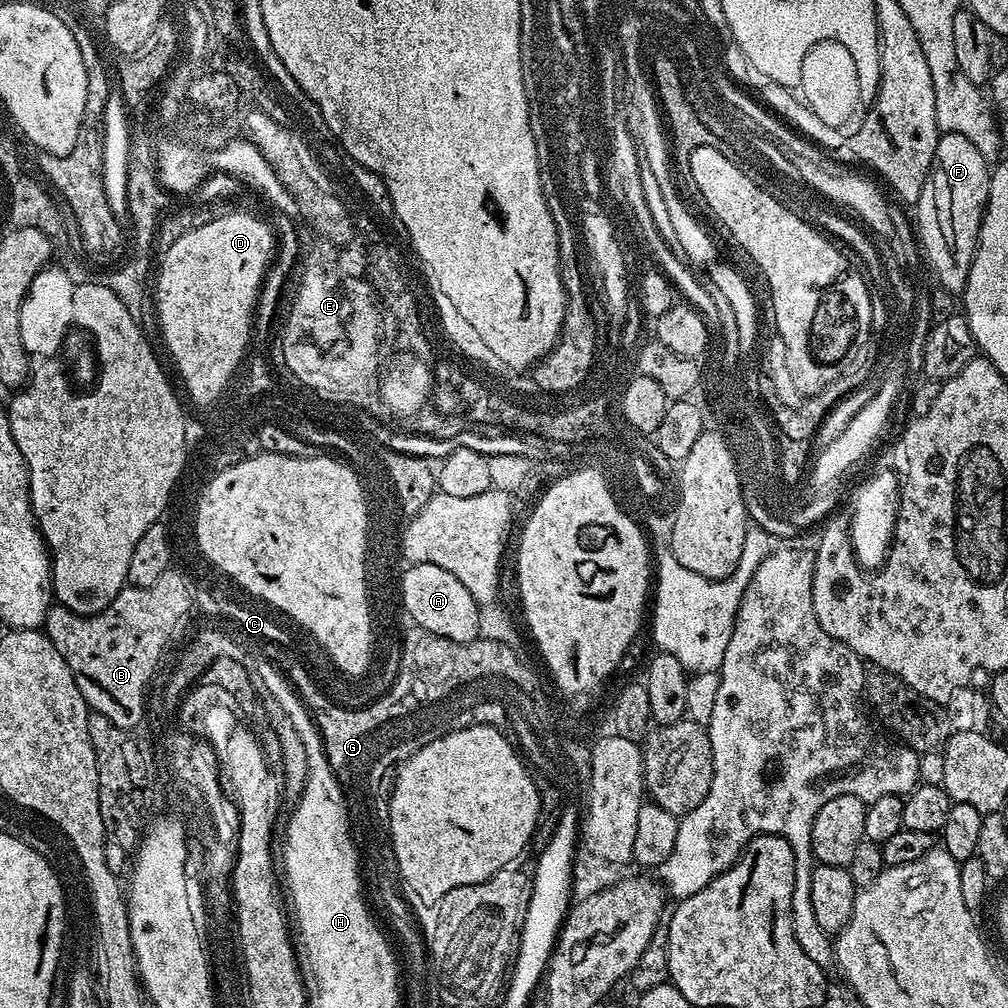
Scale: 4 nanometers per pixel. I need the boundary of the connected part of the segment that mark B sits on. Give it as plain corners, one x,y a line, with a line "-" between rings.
169,570
154,586
126,586
106,610
93,616
80,616
53,603
42,631
54,642
58,654
66,658
66,666
70,666
89,709
110,718
114,726
132,730
144,716
144,691
149,691
156,671
157,652
169,647
172,631
191,608
193,595
186,588
183,574

